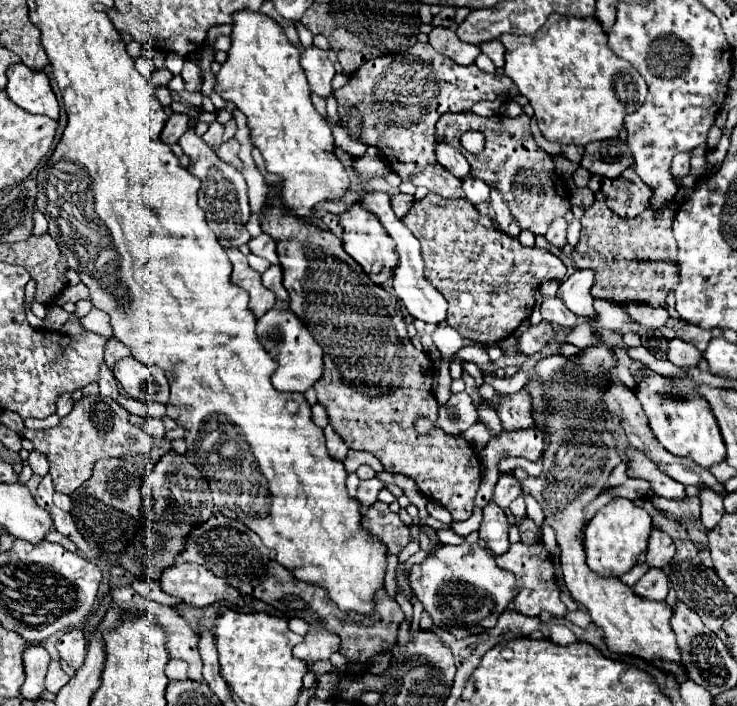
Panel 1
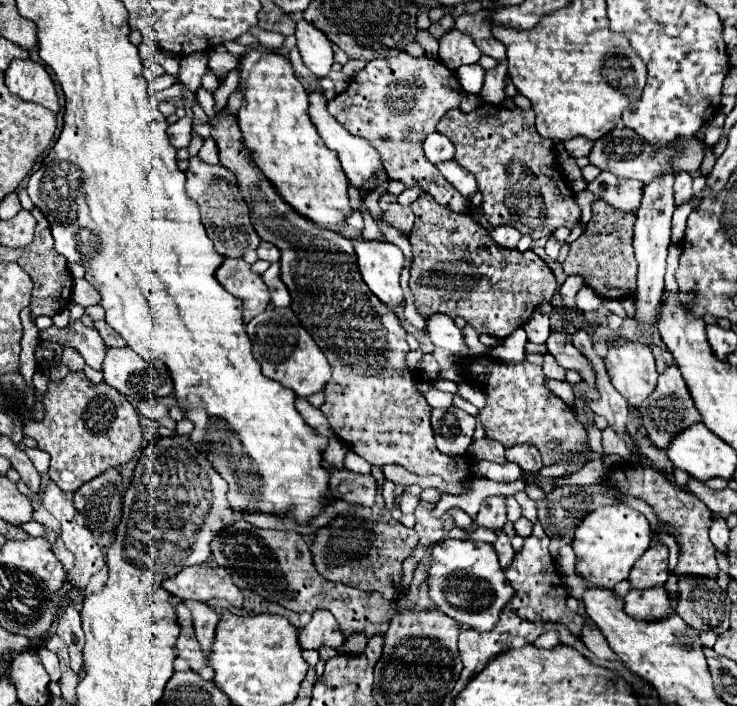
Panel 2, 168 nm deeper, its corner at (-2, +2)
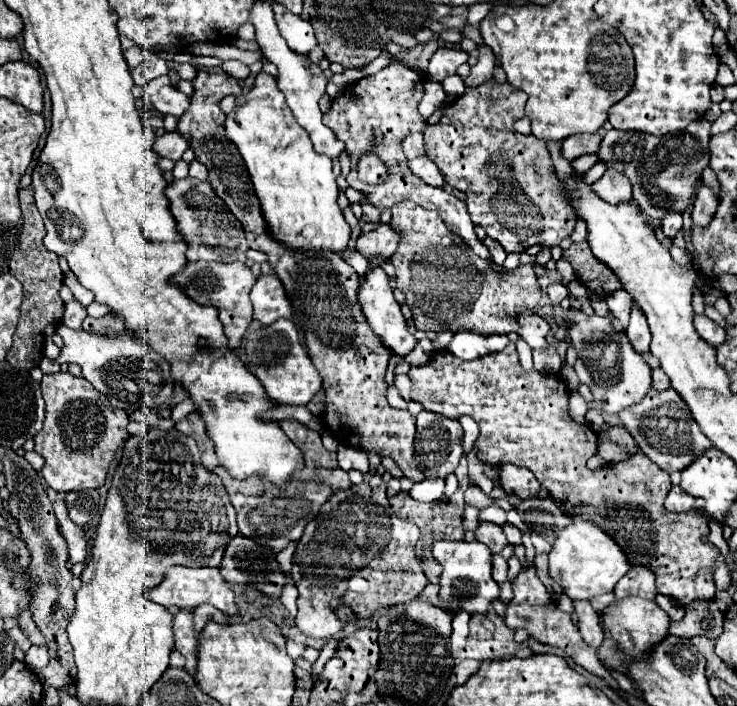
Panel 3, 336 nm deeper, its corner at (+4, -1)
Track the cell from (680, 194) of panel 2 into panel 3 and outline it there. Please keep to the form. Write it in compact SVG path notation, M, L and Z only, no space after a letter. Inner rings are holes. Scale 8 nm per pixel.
M678 211L666 213L664 219L662 219L662 231L664 231L664 235L668 235L670 239L674 239L674 235L676 235L678 229L682 229L682 213L678 213Z

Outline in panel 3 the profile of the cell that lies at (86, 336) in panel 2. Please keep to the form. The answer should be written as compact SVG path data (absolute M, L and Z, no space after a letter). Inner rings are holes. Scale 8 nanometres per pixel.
M70 301L70 303L66 305L62 323L64 323L64 325L70 325L70 329L82 329L84 317L86 317L86 309L84 309L78 301Z

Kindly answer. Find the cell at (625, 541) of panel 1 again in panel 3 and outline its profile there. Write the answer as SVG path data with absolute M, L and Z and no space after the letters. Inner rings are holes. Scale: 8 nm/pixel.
M586 519L574 521L572 525L564 527L558 533L548 557L550 557L550 577L562 585L564 593L570 599L592 599L596 595L614 591L618 579L624 577L632 567L624 549L594 521Z

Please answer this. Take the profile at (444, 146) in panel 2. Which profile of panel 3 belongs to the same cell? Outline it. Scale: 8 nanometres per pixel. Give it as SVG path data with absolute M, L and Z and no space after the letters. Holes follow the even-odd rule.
M410 133L410 135L406 135L402 147L404 147L404 153L406 153L408 159L416 159L416 157L424 157L424 155L426 155L424 139L422 139L420 133Z

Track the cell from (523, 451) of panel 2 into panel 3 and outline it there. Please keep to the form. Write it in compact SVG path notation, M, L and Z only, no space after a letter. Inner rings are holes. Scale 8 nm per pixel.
M502 463L500 465L500 479L502 479L502 487L506 491L512 491L516 495L520 495L522 499L528 497L536 497L540 493L540 483L536 479L536 475L520 465L510 465L510 463Z

